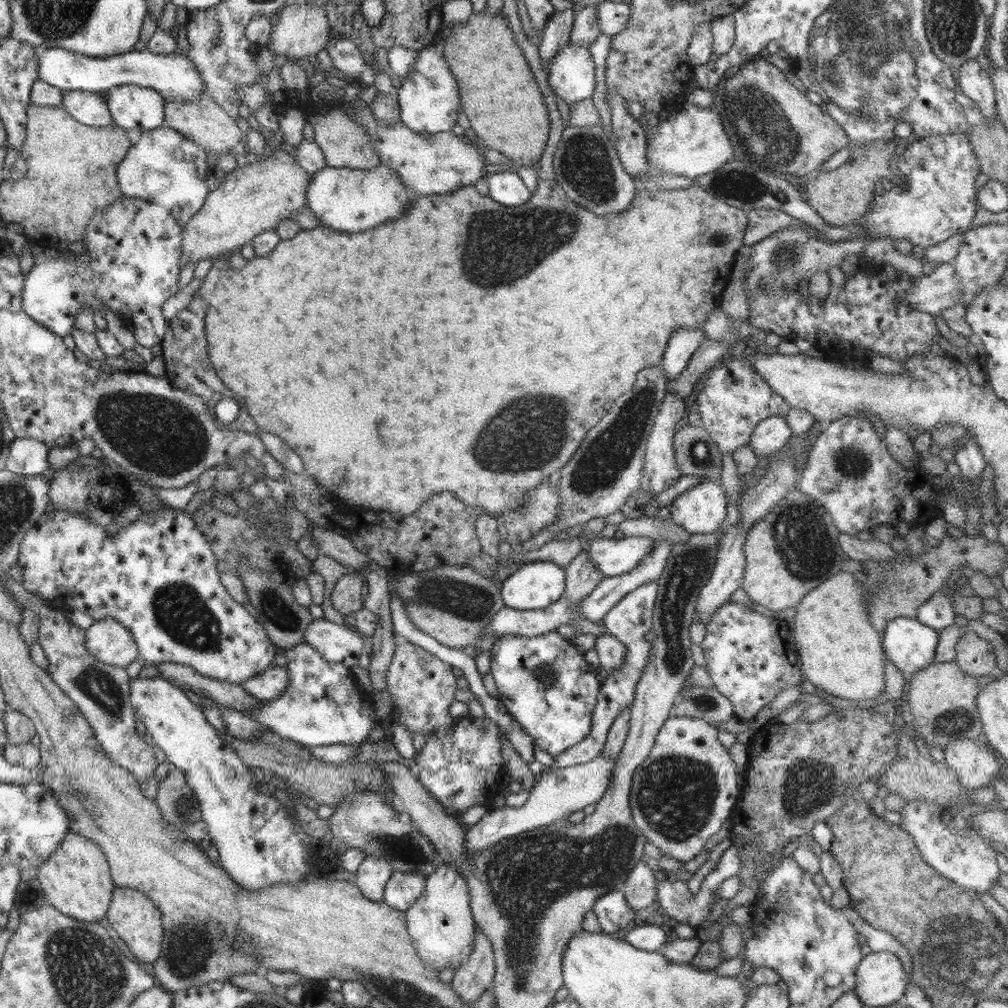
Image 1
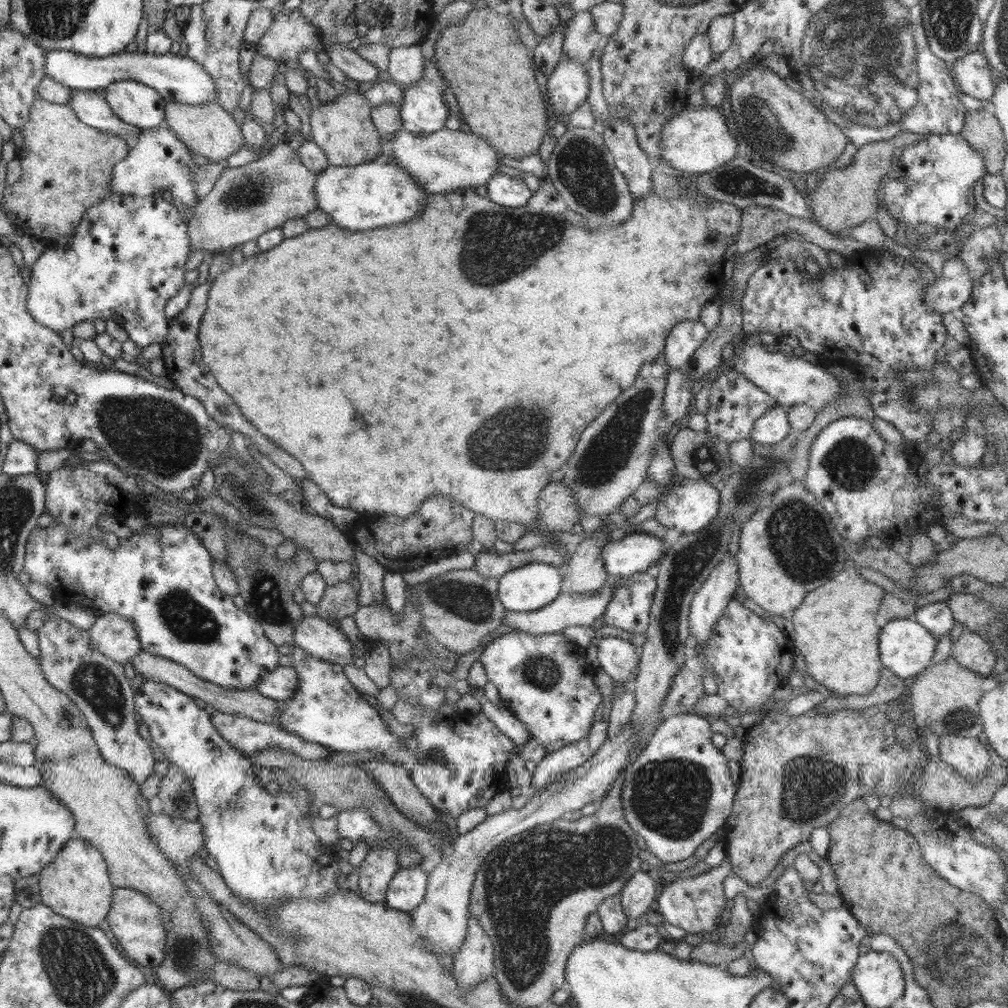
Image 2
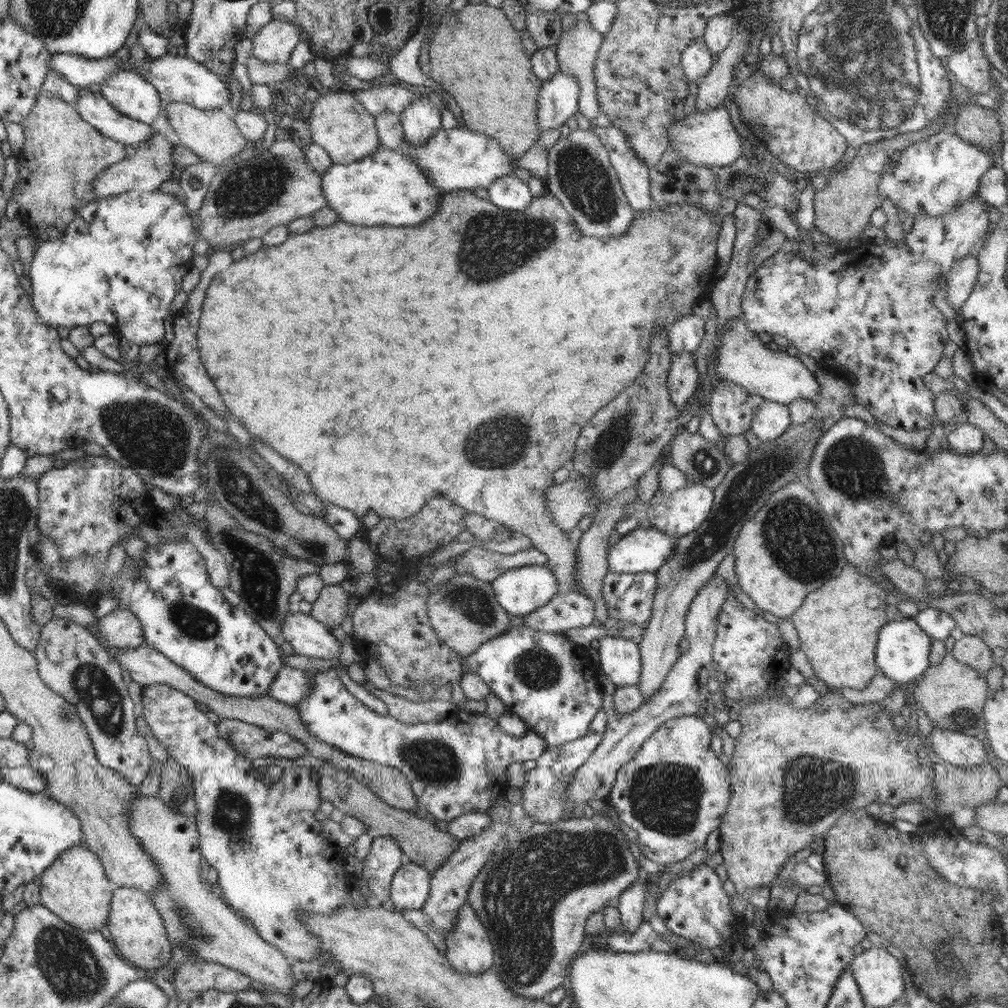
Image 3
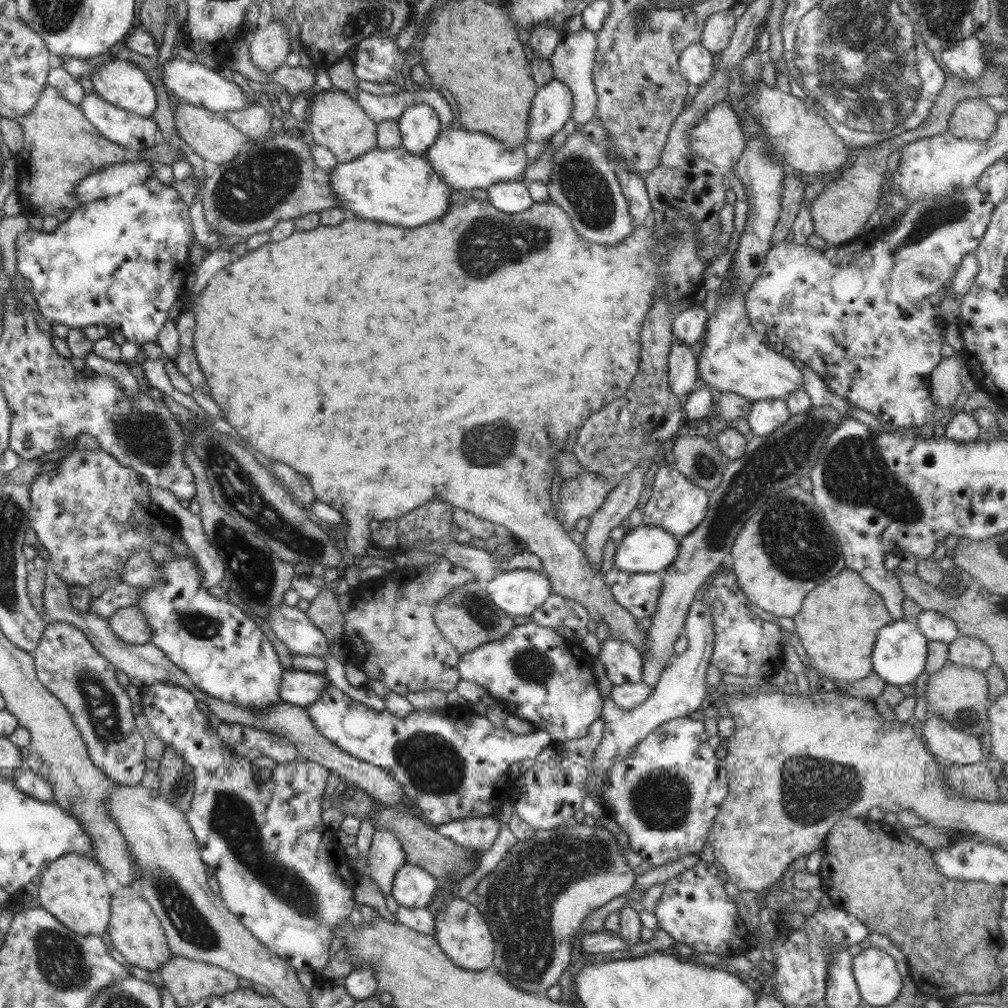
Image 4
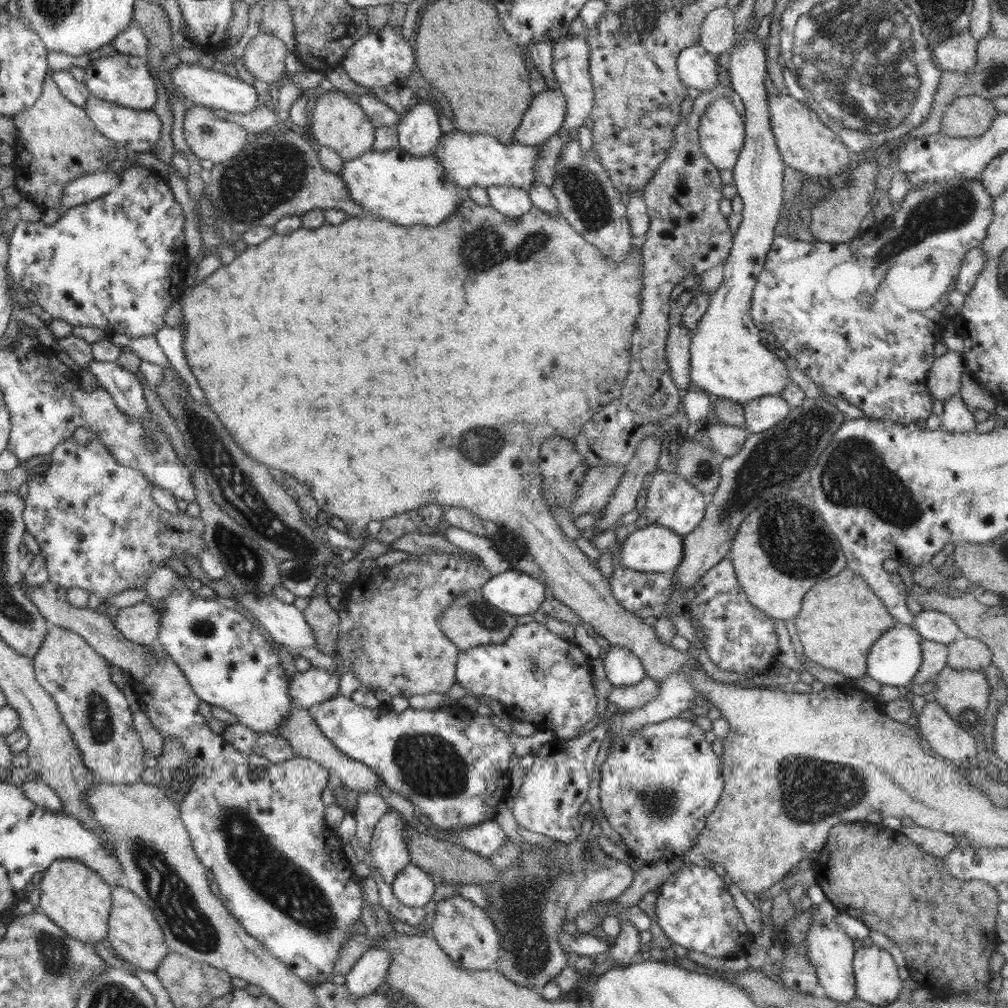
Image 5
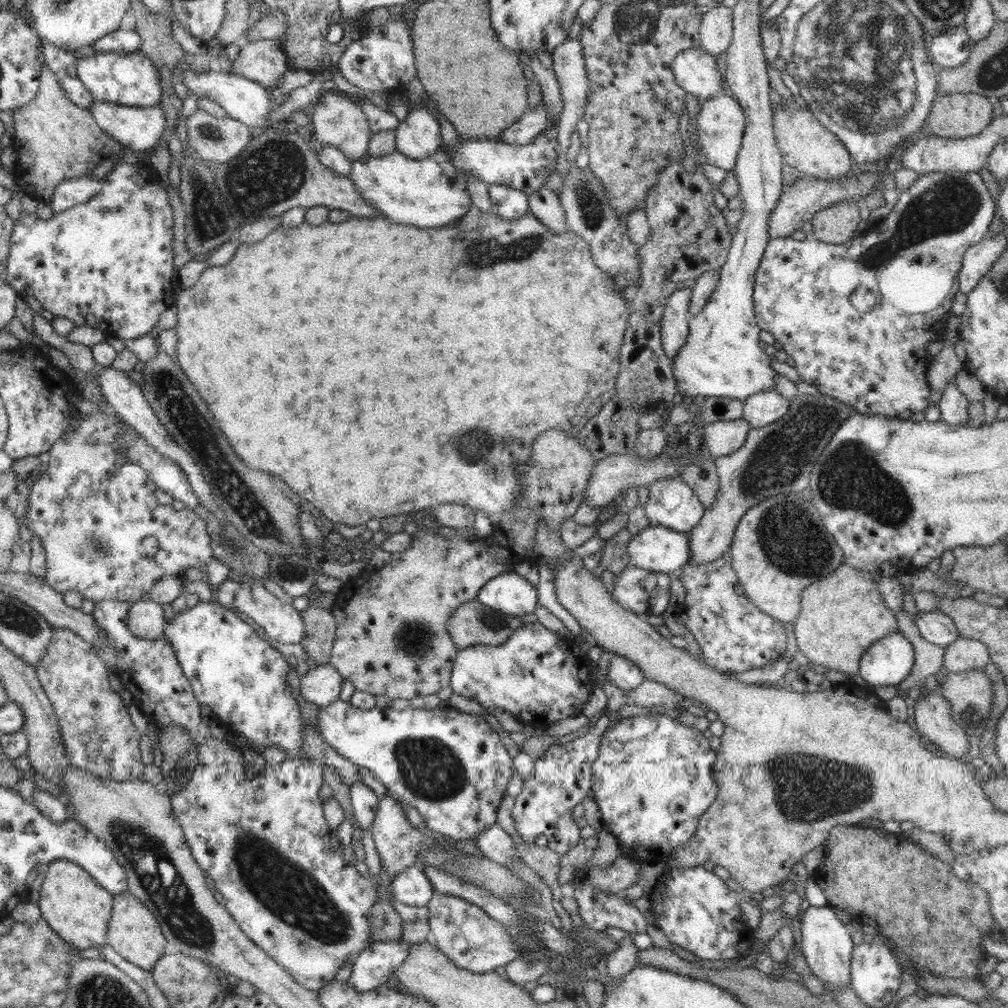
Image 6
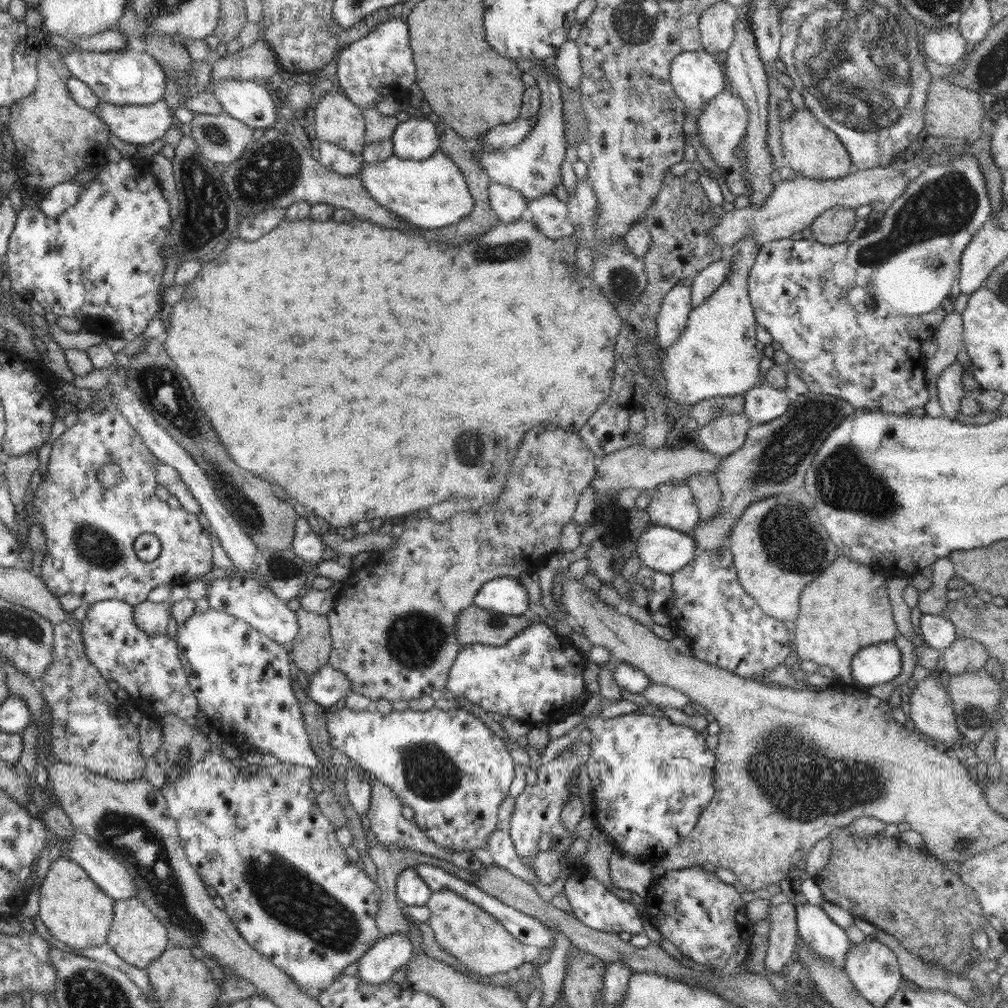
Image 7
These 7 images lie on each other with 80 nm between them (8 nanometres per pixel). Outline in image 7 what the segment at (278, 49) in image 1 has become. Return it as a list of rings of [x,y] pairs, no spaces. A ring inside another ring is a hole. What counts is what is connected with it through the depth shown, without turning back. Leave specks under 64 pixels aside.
[[[260,38],[248,47],[242,46],[235,53],[219,57],[213,64],[210,78],[211,82],[229,78],[251,81],[254,78],[270,79],[280,69],[275,52]]]

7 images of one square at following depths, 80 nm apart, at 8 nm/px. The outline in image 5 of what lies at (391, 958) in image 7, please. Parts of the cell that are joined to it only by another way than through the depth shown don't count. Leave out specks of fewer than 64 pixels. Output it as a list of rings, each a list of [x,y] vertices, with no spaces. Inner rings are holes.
[[[370,947],[346,975],[346,988],[354,996],[368,996],[384,989],[391,954],[380,947]]]

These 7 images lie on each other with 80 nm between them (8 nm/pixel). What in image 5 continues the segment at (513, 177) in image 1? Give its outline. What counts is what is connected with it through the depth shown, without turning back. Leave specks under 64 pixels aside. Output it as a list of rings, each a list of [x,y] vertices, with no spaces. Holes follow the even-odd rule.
[[[489,186],[490,206],[509,218],[526,214],[532,207],[529,192],[514,186]]]

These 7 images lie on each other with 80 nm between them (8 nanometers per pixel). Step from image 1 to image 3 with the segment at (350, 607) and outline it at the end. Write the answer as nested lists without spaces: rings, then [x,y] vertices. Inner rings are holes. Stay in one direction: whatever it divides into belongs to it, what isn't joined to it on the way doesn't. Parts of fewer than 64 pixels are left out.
[[[325,585],[314,604],[309,616],[332,630],[333,626],[341,625],[348,616],[348,600],[350,593],[338,585]]]

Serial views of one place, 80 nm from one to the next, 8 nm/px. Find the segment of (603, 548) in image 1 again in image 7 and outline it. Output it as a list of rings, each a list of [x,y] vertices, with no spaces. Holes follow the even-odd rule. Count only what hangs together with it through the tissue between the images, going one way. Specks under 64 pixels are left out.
[[[658,525],[644,531],[635,545],[642,565],[669,575],[684,568],[698,549],[691,533]]]

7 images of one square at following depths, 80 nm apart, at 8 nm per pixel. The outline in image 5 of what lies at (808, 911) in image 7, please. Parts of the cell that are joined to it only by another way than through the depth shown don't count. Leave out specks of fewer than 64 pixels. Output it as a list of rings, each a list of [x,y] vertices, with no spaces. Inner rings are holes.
[[[828,899],[819,904],[809,922],[805,942],[807,942],[808,960],[816,969],[819,983],[825,990],[825,997],[831,998],[834,1002],[849,1003],[857,998],[853,973],[855,948],[853,940],[843,932],[835,921],[835,916],[838,913],[837,908]]]

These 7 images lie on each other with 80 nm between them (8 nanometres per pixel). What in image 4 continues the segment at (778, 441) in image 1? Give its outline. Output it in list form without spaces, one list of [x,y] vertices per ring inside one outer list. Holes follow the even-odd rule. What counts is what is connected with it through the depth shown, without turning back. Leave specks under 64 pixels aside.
[[[782,399],[754,401],[747,416],[750,432],[758,436],[768,436],[788,421],[791,415]]]

